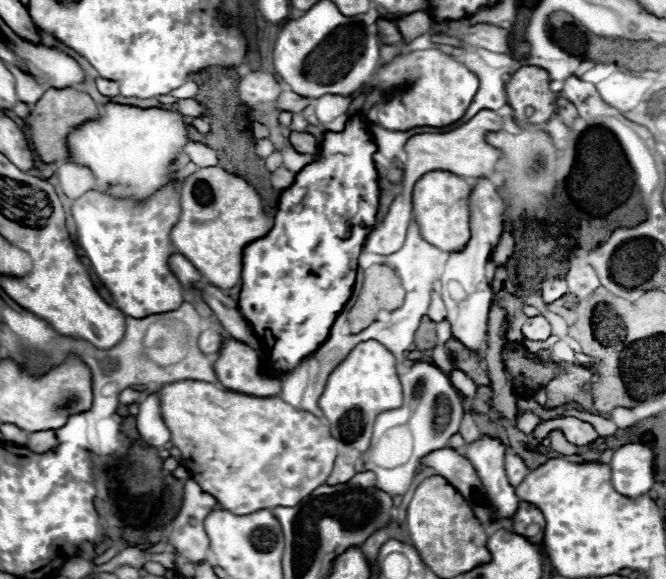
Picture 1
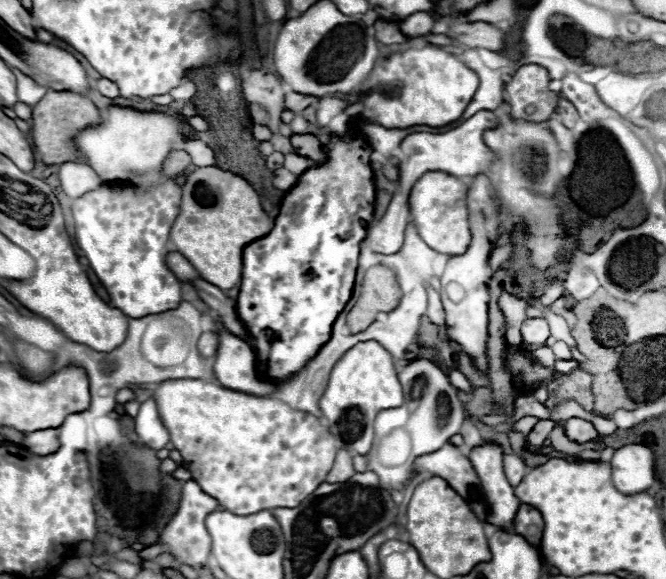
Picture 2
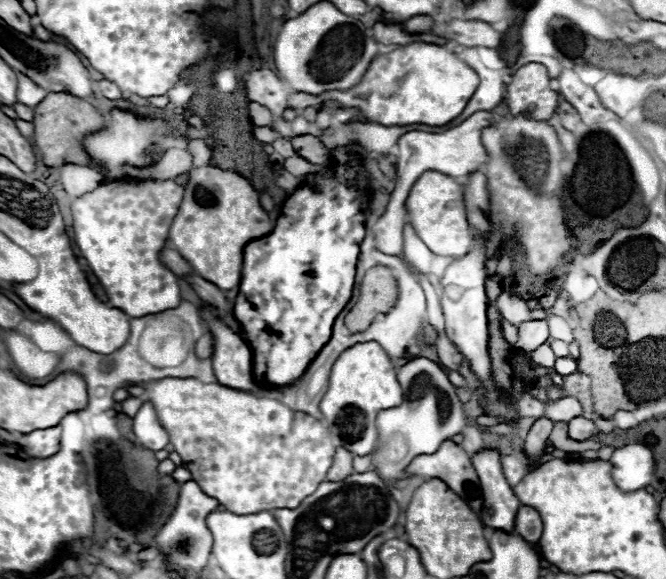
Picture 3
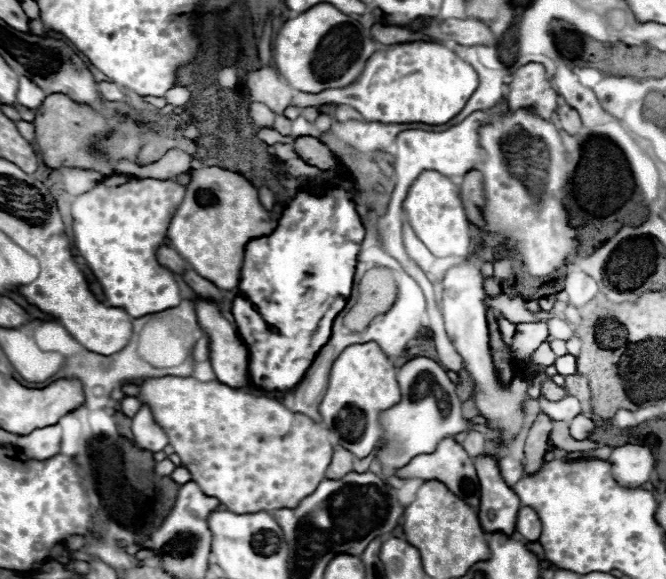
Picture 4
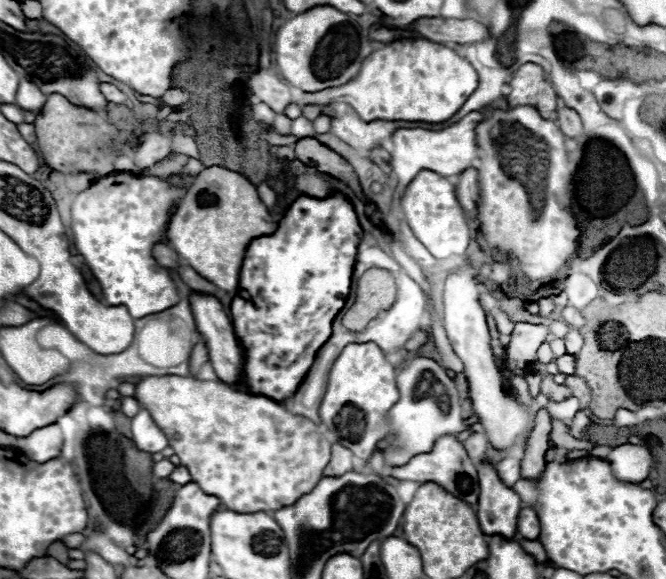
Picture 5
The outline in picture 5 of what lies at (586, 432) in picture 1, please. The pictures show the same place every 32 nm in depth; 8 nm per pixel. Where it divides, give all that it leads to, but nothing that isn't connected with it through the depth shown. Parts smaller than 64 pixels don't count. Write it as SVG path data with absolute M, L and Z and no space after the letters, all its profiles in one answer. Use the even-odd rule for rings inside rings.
M580 410L580 412L574 416L572 424L570 424L570 434L572 434L574 438L580 438L580 436L582 436L582 430L586 430L590 424L592 424L592 420L586 416L584 410Z

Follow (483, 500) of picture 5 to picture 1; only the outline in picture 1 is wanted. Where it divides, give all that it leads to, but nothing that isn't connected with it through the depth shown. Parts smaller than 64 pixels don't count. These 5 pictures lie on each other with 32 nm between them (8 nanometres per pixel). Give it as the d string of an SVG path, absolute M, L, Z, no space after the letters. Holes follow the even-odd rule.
M482 436L466 450L466 458L474 464L478 478L482 480L482 486L486 488L486 494L494 504L496 520L512 518L520 504L514 486L510 486L506 478L504 456L506 456L506 448L502 446L502 442L488 436Z

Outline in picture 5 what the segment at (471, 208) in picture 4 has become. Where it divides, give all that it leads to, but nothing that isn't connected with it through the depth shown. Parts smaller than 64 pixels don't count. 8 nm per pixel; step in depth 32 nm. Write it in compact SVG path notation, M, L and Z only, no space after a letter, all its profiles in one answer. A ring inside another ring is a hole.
M466 168L466 172L460 174L456 182L456 198L470 216L476 214L474 210L478 202L478 172L474 168Z

